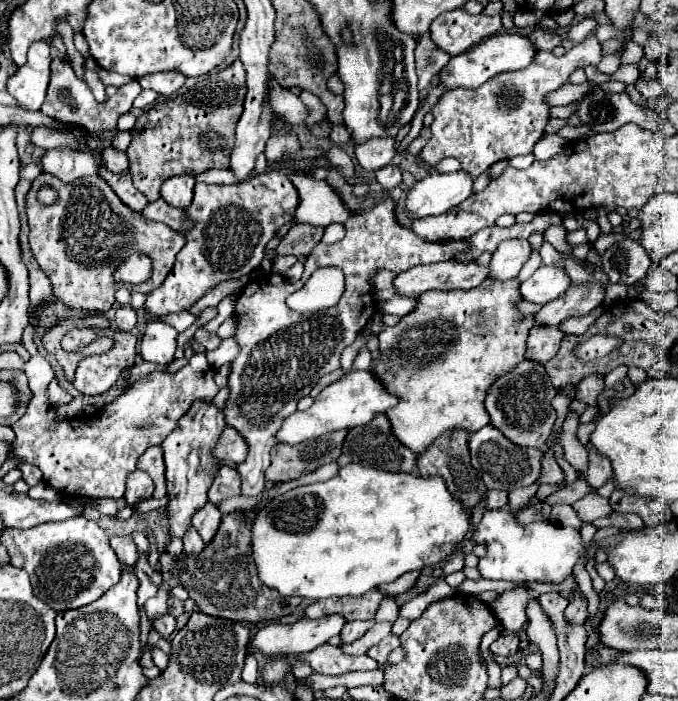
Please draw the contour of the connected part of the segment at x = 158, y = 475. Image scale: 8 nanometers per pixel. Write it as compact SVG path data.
M150 447L140 459L138 459L138 469L144 469L150 473L154 479L154 499L162 499L166 485L164 485L164 453L162 447Z

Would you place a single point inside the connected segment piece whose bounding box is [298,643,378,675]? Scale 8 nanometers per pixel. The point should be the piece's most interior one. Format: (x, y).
(327, 659)

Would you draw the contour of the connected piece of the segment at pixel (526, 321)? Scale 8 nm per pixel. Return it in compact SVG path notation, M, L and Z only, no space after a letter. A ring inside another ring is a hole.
M486 279L480 287L470 291L428 291L418 297L416 311L408 313L398 321L398 325L386 327L378 335L380 359L372 363L370 371L392 395L398 397L398 405L388 409L386 415L392 423L392 433L416 455L424 453L444 431L462 429L472 433L490 423L484 409L488 387L492 387L500 375L512 371L512 367L524 361L526 337L532 329L532 315L524 317L514 307L514 303L520 301L518 289L518 279Z

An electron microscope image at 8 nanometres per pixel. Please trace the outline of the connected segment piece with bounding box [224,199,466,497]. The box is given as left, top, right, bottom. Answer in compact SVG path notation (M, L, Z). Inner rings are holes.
M392 201L378 203L372 211L352 215L346 223L346 237L334 245L318 243L306 263L304 275L296 283L288 283L284 277L270 273L250 281L236 299L236 331L234 339L240 345L240 355L232 361L228 375L230 397L224 407L224 419L234 427L248 445L248 457L236 467L244 497L254 497L264 489L264 471L270 465L270 449L278 443L276 431L284 417L296 411L296 401L310 393L318 379L330 371L340 369L340 353L354 343L374 313L374 297L370 277L378 269L406 271L414 265L448 261L456 253L466 249L464 241L428 243L402 227L394 219ZM322 267L340 267L346 277L346 289L336 307L314 315L298 315L288 309L286 297L300 289L308 277Z

